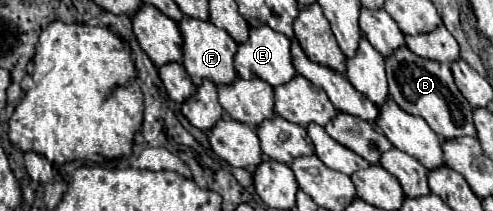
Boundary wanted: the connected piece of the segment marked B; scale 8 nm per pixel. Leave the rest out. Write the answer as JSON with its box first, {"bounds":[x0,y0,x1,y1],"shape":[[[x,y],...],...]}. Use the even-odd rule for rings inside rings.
{"bounds":[385,45,477,139],"shape":[[[403,45],[395,49],[391,57],[385,57],[385,71],[387,71],[391,99],[407,113],[421,115],[437,135],[441,135],[443,139],[453,139],[459,135],[473,135],[473,137],[477,135],[473,125],[471,105],[457,89],[453,81],[453,73],[447,63],[423,59],[411,53],[411,49]]]}

